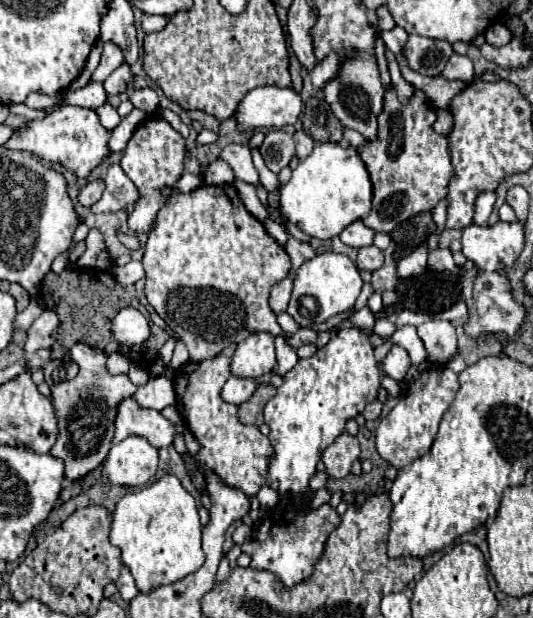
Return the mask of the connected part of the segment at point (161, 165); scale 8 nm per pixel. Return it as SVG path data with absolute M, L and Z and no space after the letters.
M150 115L136 127L120 159L126 177L136 185L140 195L138 201L134 203L134 211L128 215L130 231L134 233L152 231L152 225L156 223L156 213L166 205L166 195L162 193L162 189L174 189L178 185L184 173L184 159L186 159L186 141L166 119L162 119L160 115Z

